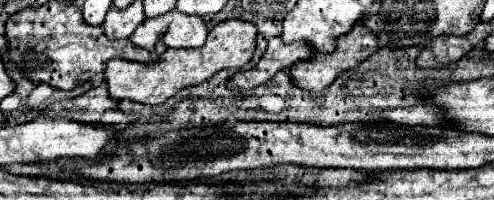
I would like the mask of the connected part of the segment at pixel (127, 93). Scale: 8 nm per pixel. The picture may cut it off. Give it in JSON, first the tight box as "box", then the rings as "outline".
{"box":[105,20,257,104],"outline":[[[225,20],[217,24],[207,42],[199,48],[191,50],[167,50],[161,60],[143,64],[143,62],[125,62],[125,60],[109,60],[105,68],[109,94],[115,100],[135,100],[141,104],[163,104],[167,98],[175,96],[181,88],[201,84],[209,80],[215,72],[223,68],[241,68],[245,66],[257,48],[257,26],[245,20]]]}

